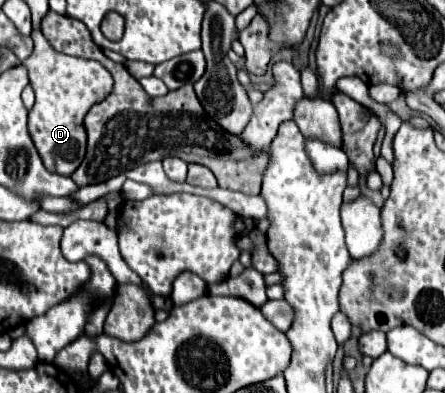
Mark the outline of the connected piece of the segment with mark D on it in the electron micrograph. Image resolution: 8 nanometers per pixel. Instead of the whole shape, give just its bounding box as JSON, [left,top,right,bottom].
[23,29,111,175]

